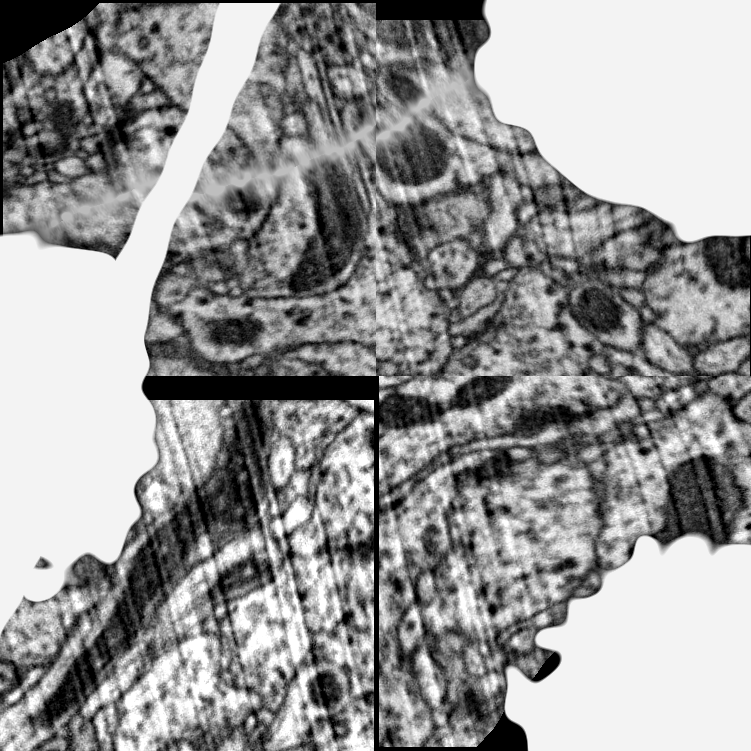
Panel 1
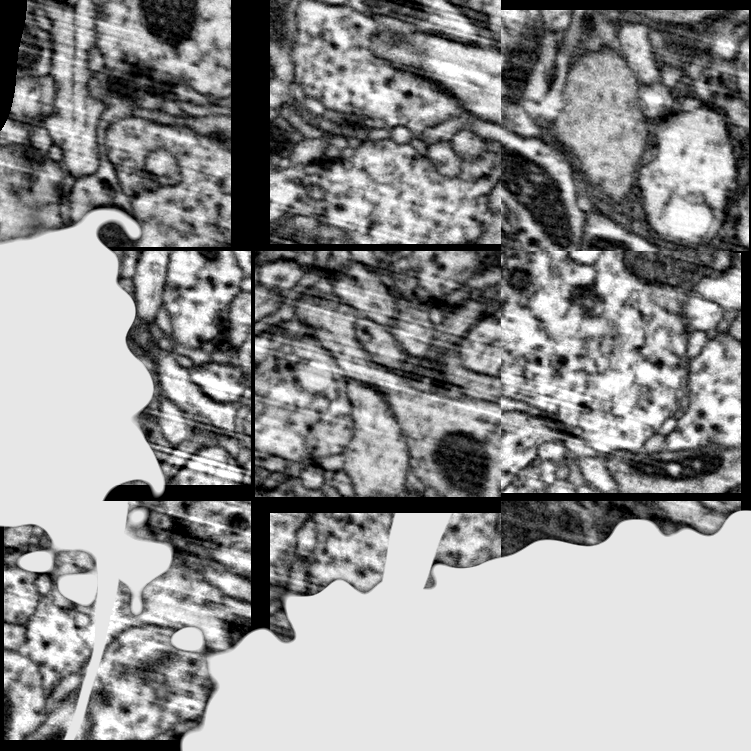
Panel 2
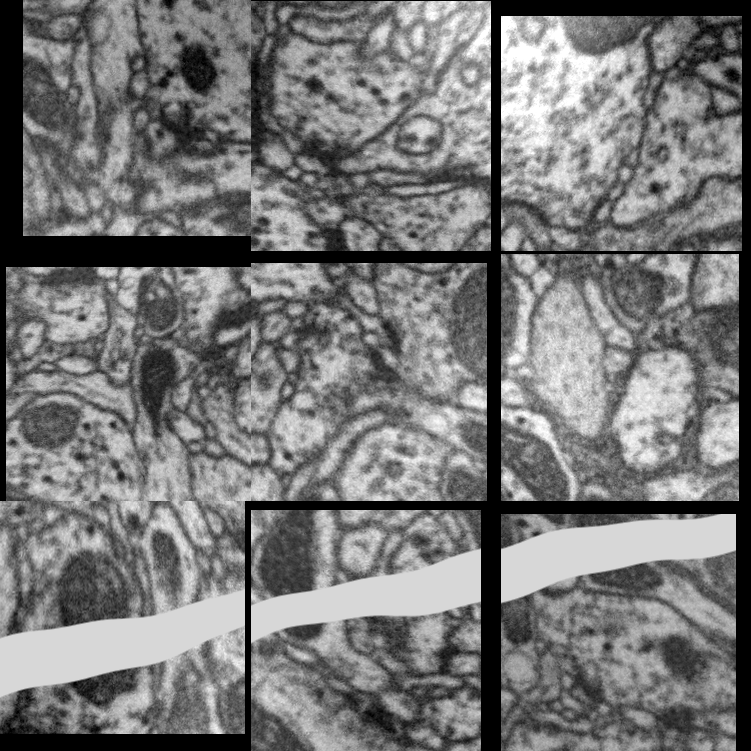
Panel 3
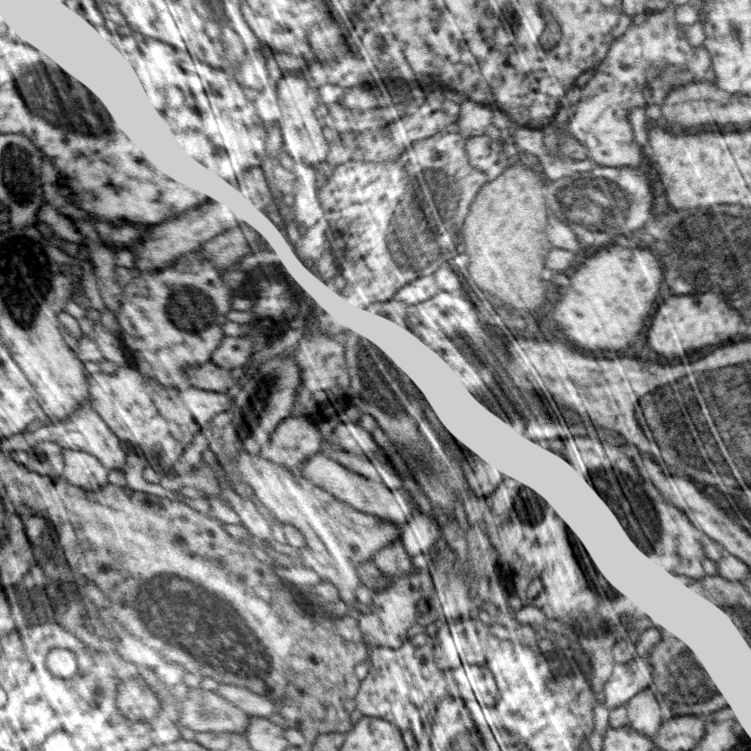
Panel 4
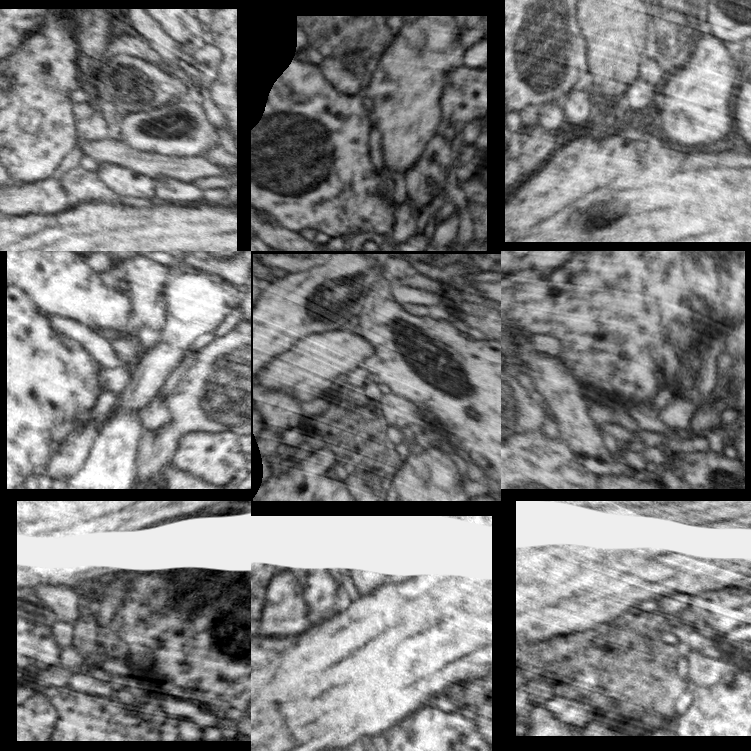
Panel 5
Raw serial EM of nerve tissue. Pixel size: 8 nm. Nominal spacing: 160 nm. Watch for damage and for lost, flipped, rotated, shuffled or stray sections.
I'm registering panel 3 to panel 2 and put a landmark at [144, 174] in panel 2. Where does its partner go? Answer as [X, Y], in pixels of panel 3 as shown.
[202, 231]

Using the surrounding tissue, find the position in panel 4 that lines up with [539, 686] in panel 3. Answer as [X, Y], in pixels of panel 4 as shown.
[461, 595]

